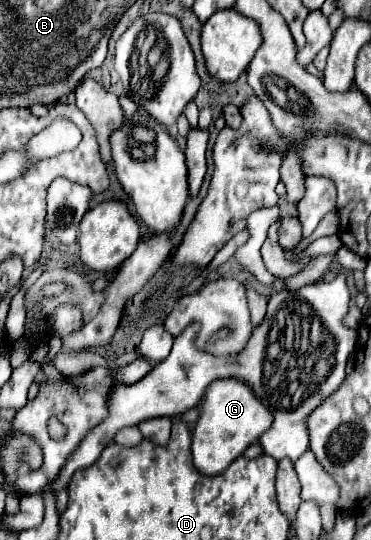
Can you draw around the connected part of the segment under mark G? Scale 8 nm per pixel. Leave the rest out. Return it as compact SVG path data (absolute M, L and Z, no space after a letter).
M216 379L204 393L200 403L200 417L192 431L192 459L200 473L222 473L230 461L240 457L248 445L256 443L260 435L272 425L272 415L262 407L254 391L240 379Z

